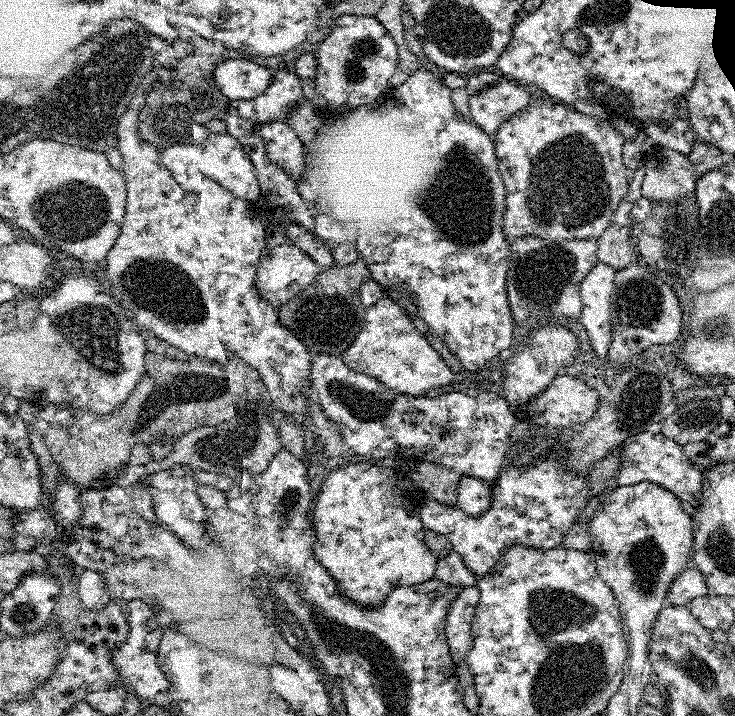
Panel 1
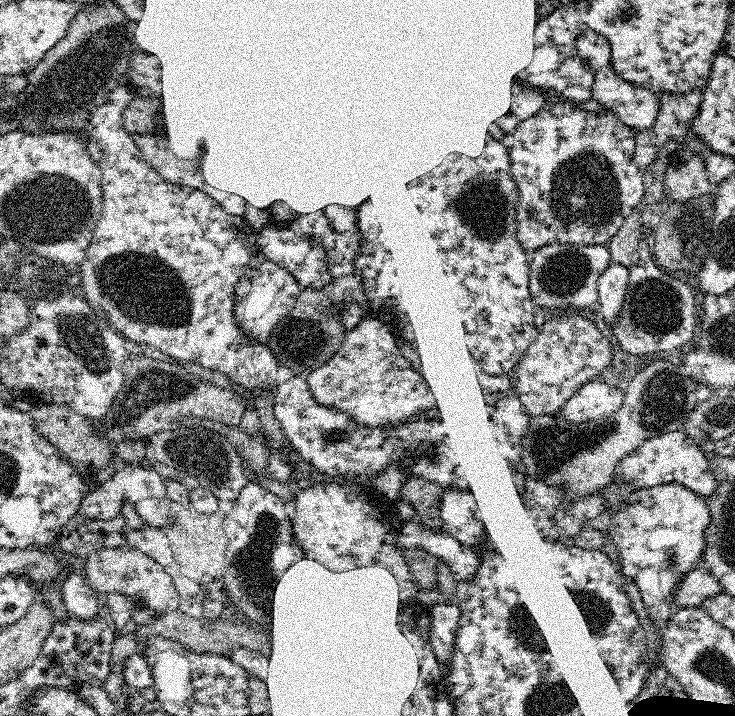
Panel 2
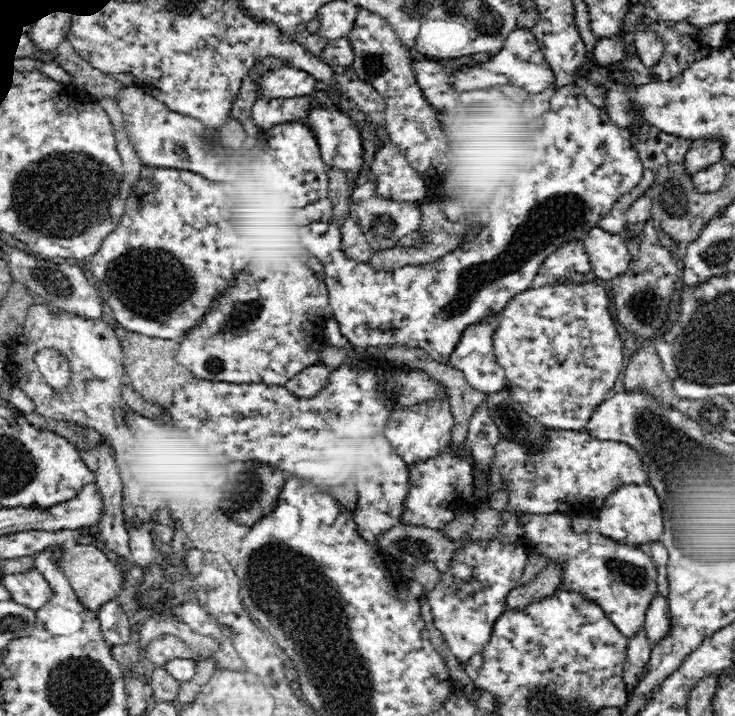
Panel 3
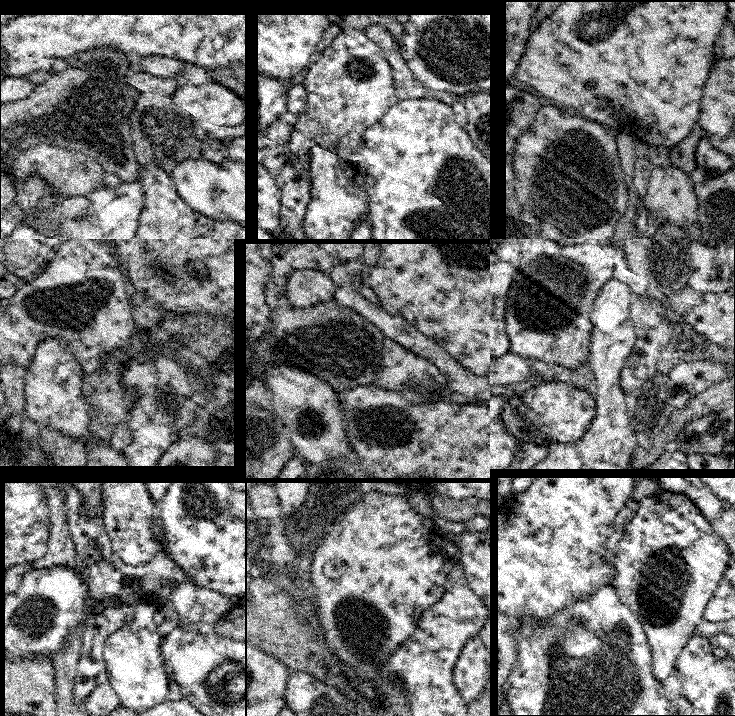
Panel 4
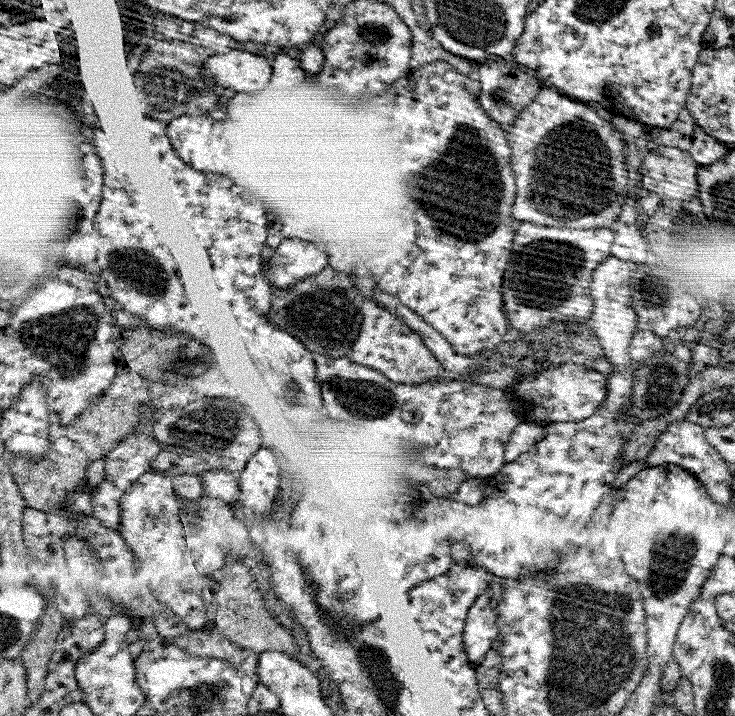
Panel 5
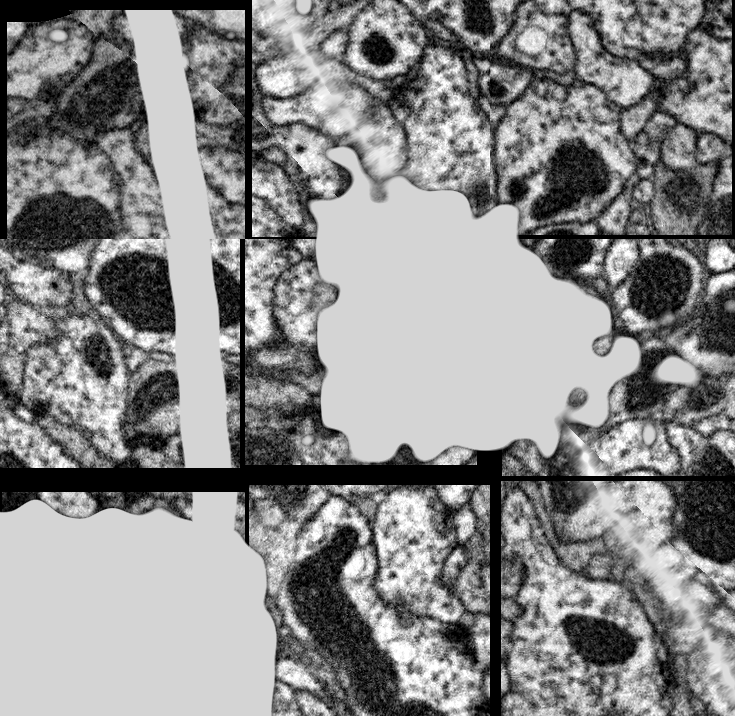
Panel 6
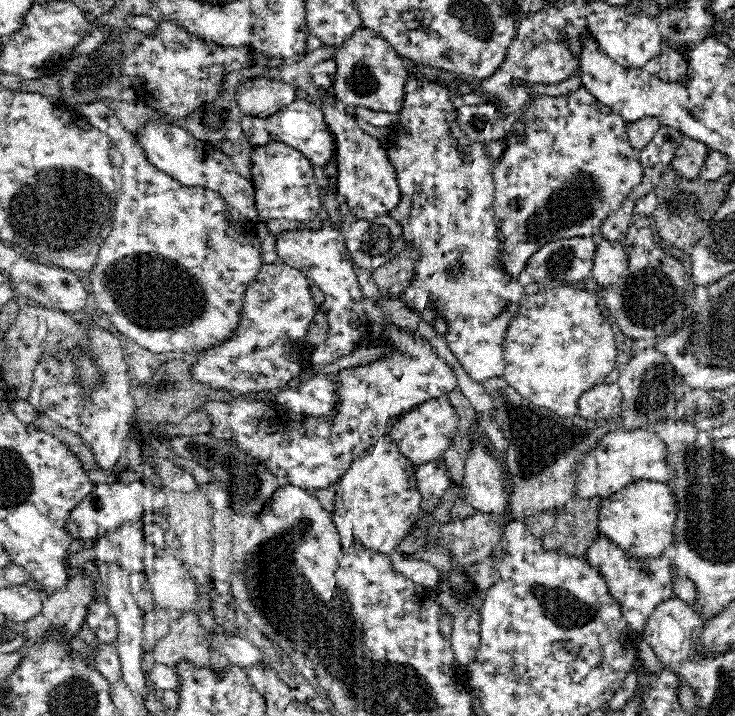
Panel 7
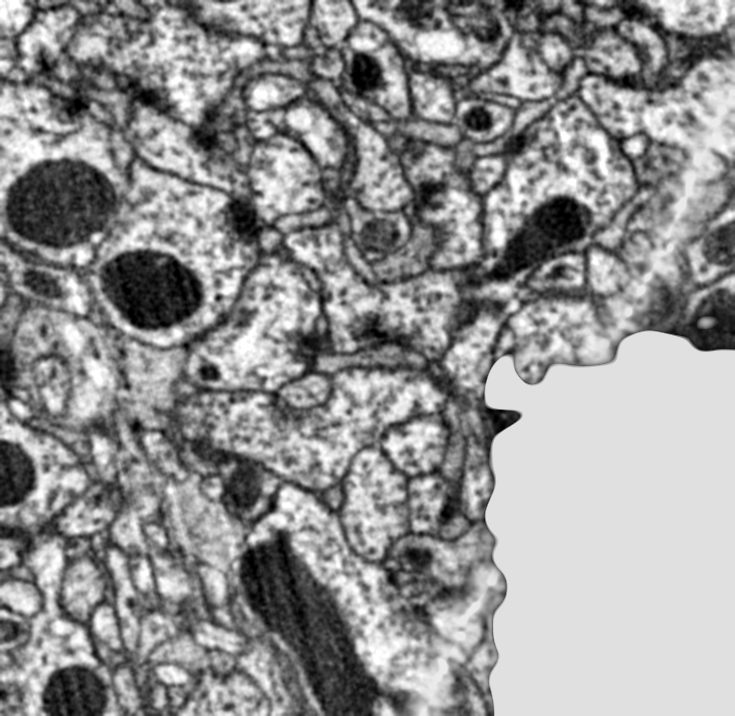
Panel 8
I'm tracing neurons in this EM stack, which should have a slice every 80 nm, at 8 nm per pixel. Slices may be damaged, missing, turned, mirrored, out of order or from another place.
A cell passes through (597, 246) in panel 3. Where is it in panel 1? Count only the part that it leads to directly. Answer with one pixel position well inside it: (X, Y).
(596, 291)

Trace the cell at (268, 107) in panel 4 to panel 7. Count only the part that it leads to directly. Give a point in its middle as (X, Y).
(302, 125)

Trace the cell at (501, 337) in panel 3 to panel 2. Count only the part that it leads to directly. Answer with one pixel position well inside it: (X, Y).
(572, 351)

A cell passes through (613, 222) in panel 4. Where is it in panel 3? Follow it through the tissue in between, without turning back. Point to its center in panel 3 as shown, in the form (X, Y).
(571, 164)

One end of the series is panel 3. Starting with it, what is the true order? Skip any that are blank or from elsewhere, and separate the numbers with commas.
3, 8, 7, 6, 2, 1, 5, 4

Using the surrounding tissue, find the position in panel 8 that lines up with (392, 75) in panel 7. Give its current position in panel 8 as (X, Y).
(393, 71)

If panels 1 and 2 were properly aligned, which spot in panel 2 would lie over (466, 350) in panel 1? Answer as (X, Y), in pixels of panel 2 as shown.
(487, 353)

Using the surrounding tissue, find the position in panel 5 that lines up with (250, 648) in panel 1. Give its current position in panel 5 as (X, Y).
(233, 632)

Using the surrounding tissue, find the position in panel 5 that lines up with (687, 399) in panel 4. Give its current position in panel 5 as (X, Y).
(699, 375)

